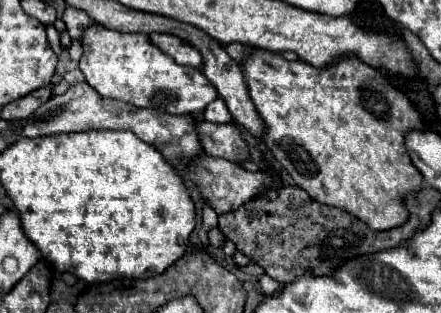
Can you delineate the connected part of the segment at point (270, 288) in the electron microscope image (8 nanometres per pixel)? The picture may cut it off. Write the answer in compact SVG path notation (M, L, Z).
M260 276L260 286L262 286L262 290L264 290L264 294L266 296L274 296L274 294L278 294L282 288L284 288L284 284L278 284L276 280L272 280L270 276Z

